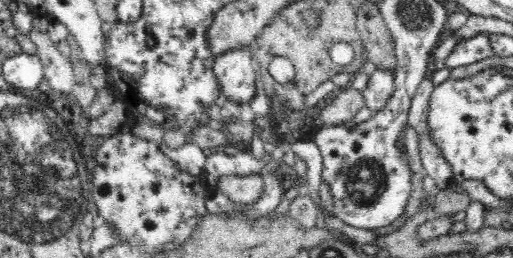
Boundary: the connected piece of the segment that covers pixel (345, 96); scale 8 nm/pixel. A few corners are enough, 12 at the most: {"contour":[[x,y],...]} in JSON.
{"contour":[[342,90],[319,112],[323,126],[352,126],[363,93]]}

